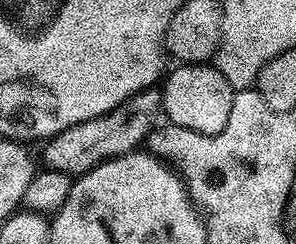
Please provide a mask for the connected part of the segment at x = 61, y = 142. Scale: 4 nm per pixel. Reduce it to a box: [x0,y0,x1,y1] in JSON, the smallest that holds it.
[42,87,162,178]

